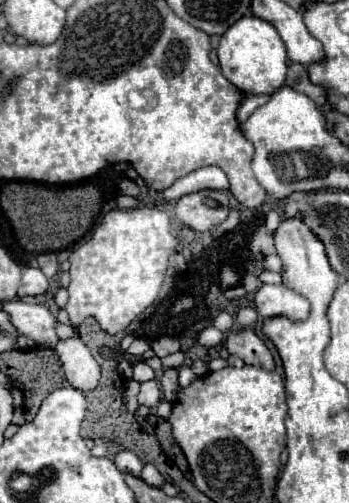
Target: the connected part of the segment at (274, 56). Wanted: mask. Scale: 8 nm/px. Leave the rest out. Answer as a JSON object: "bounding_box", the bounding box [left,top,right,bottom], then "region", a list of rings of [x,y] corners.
{"bounding_box":[217,16,289,94],"region":[[[243,16],[237,20],[237,24],[221,36],[217,56],[223,76],[245,94],[273,94],[285,82],[289,58],[285,54],[283,40],[269,22],[257,16]]]}

